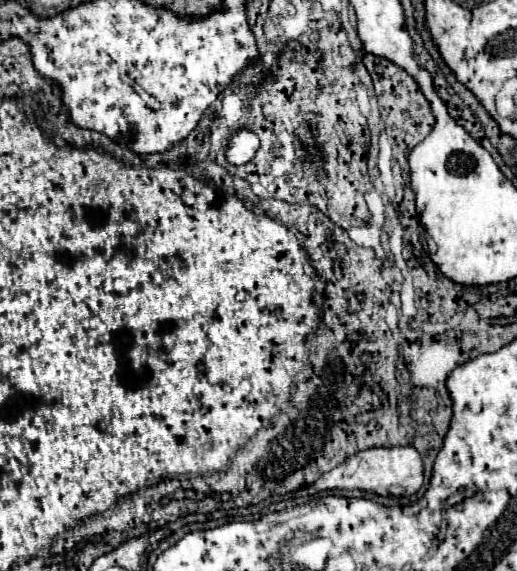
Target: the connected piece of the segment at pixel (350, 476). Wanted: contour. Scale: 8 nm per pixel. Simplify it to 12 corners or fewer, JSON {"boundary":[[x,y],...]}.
{"boundary":[[413,446],[367,448],[325,472],[315,492],[359,488],[415,494],[423,460]]}

